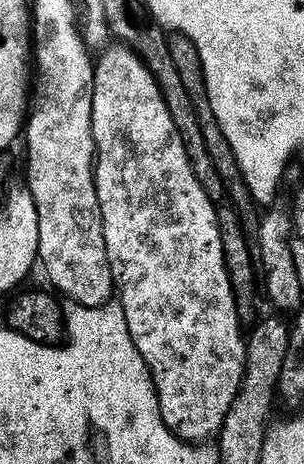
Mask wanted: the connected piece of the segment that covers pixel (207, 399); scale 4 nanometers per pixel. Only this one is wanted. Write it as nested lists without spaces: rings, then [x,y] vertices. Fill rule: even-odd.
[[[112,42],[95,57],[92,69],[92,105],[90,106],[90,126],[94,134],[96,147],[96,173],[94,186],[98,194],[98,210],[102,218],[102,230],[106,242],[106,258],[112,271],[112,283],[115,295],[122,306],[122,314],[126,314],[126,326],[130,330],[130,338],[138,350],[140,357],[146,362],[148,372],[156,387],[156,397],[160,407],[162,422],[176,436],[189,442],[204,442],[207,436],[215,437],[219,433],[222,422],[238,394],[238,386],[244,373],[244,353],[246,336],[240,333],[242,321],[236,310],[236,295],[232,293],[232,283],[226,270],[226,262],[222,254],[222,238],[220,237],[220,217],[213,197],[194,178],[190,162],[186,158],[186,150],[182,146],[182,138],[178,138],[178,130],[174,130],[174,121],[170,119],[170,110],[166,110],[166,102],[162,102],[162,92],[158,90],[158,82],[144,63],[124,44]]]

